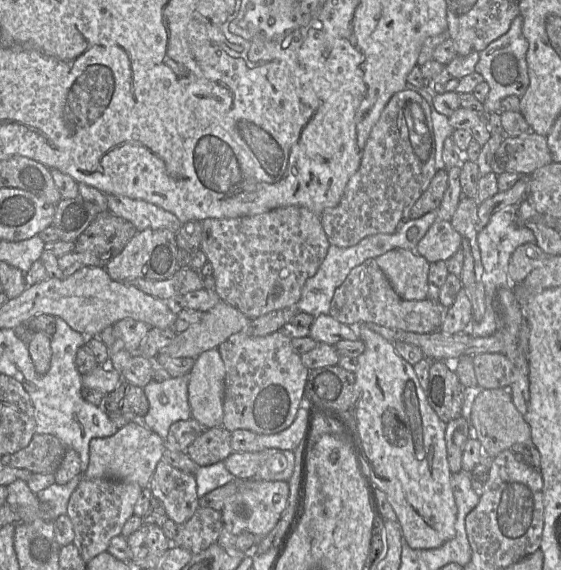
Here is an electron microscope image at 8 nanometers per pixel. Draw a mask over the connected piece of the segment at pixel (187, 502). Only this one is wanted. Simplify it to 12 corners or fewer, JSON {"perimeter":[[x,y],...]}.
{"perimeter":[[158,462],[149,487],[177,525],[199,507],[194,475]]}

